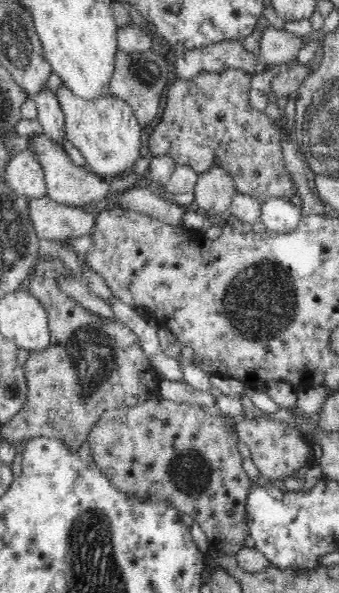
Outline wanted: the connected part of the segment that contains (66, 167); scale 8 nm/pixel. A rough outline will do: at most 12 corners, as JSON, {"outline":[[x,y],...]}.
{"outline":[[45,134],[39,153],[47,195],[70,207],[109,196],[109,180],[76,166]]}

